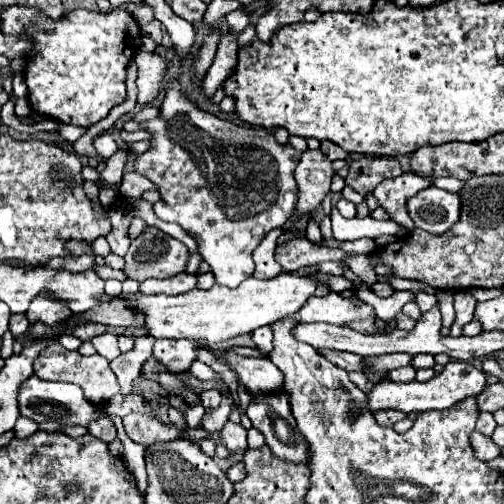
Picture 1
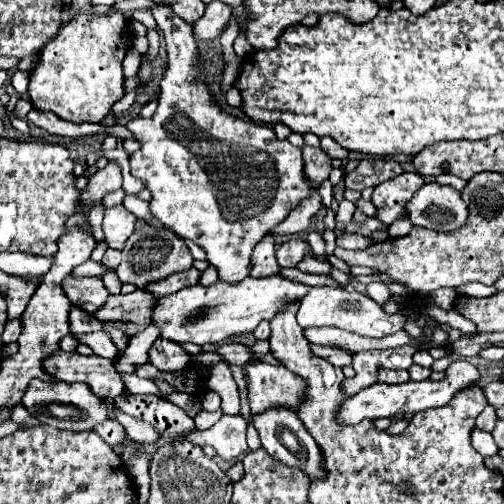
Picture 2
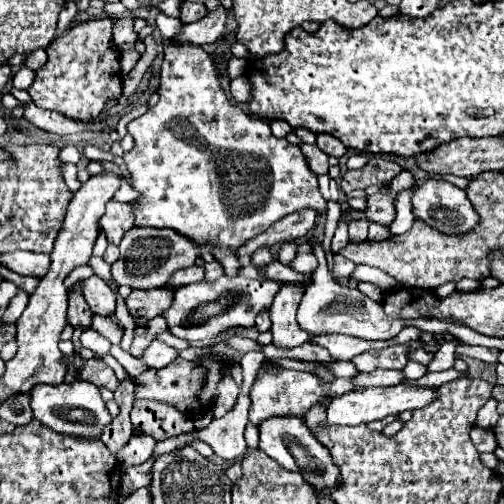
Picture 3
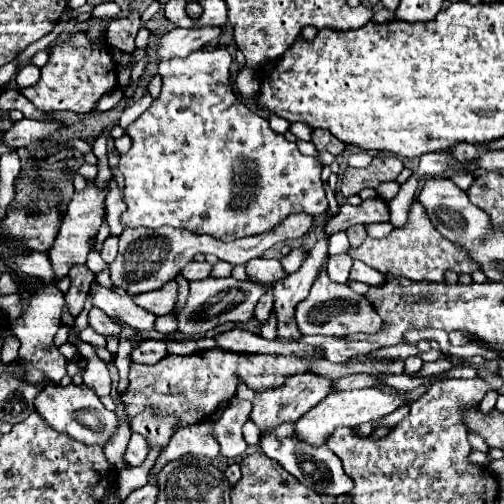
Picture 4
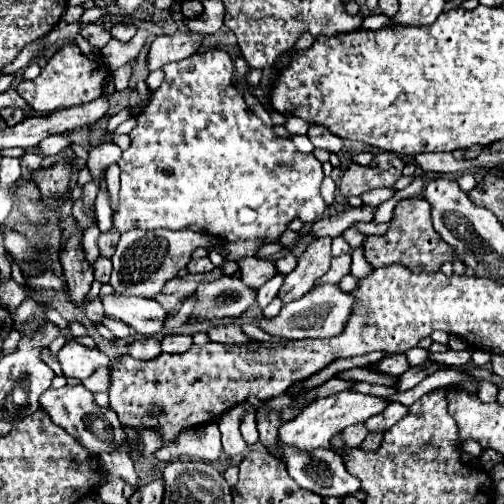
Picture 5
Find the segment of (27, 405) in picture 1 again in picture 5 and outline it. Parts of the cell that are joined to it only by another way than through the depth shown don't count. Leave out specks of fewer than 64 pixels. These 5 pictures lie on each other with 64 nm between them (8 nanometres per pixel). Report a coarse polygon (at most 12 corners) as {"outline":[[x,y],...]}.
{"outline":[[82,384],[48,388],[40,408],[92,454],[128,442]]}

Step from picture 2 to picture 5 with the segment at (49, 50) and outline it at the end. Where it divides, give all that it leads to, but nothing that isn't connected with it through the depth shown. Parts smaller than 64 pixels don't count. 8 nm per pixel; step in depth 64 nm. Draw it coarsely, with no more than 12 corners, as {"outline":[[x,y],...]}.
{"outline":[[66,44],[16,90],[36,112],[96,100],[110,70]]}

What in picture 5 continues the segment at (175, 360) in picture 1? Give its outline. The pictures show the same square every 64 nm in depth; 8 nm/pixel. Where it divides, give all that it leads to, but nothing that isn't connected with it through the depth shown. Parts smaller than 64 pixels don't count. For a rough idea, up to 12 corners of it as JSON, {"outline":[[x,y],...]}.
{"outline":[[160,336],[130,344],[128,354],[136,360],[154,360],[162,354]]}

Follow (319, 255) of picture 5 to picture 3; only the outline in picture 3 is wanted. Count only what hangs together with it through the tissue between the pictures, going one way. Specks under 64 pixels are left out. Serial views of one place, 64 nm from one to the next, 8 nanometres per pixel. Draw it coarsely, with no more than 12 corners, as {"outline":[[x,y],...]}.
{"outline":[[284,284],[274,298],[272,344],[308,342],[296,322],[306,286]]}

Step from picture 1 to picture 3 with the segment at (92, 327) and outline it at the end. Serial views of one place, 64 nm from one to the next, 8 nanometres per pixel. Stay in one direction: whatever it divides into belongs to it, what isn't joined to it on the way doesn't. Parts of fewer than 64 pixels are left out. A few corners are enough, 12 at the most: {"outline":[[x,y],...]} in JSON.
{"outline":[[78,290],[70,292],[68,324],[88,330],[92,310]]}

